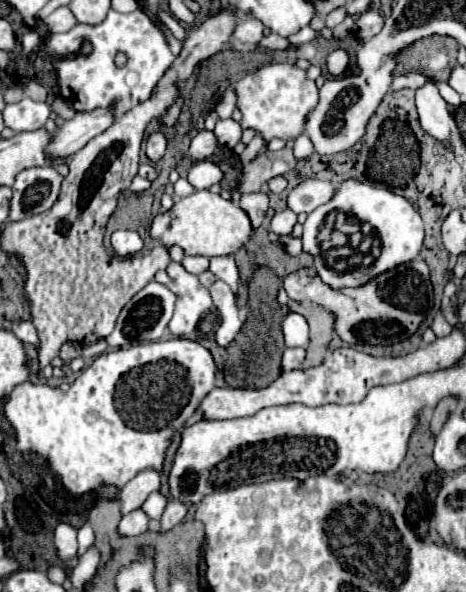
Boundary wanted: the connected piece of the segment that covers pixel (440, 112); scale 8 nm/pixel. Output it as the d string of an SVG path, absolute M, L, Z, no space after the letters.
M424 83L422 87L416 89L416 107L424 131L436 137L440 143L448 143L450 111L448 111L448 103L442 99L434 83Z

